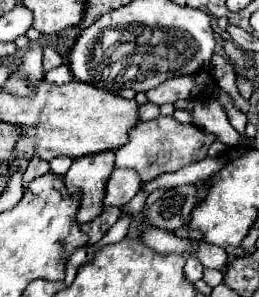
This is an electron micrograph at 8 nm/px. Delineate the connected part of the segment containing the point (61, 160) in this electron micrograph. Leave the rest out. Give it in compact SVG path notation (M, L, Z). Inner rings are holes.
M57 156L49 161L50 169L54 174L64 176L68 172L72 161L68 156Z

